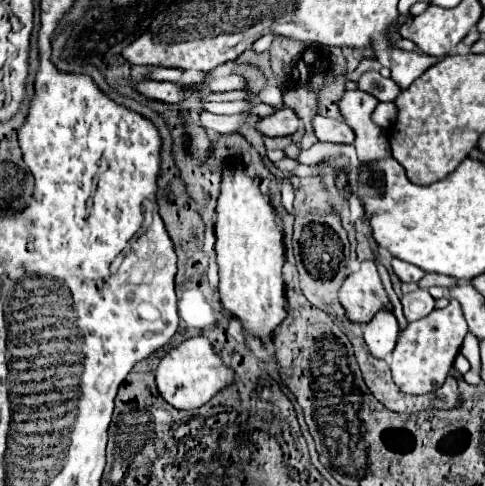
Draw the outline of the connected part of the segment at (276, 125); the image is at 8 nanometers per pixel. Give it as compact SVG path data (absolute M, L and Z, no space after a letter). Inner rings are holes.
M282 108L272 116L266 116L262 124L258 124L256 128L266 134L266 136L290 136L298 130L300 124L300 116L296 110L292 108Z

